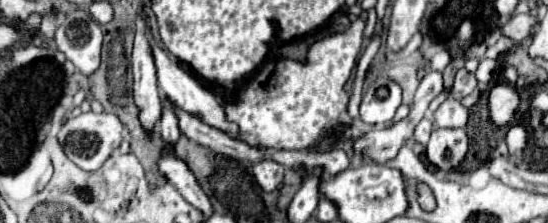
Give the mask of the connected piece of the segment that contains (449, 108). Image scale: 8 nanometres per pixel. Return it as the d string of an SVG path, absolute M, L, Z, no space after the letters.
M446 99L434 113L434 127L466 127L468 109L456 101Z

